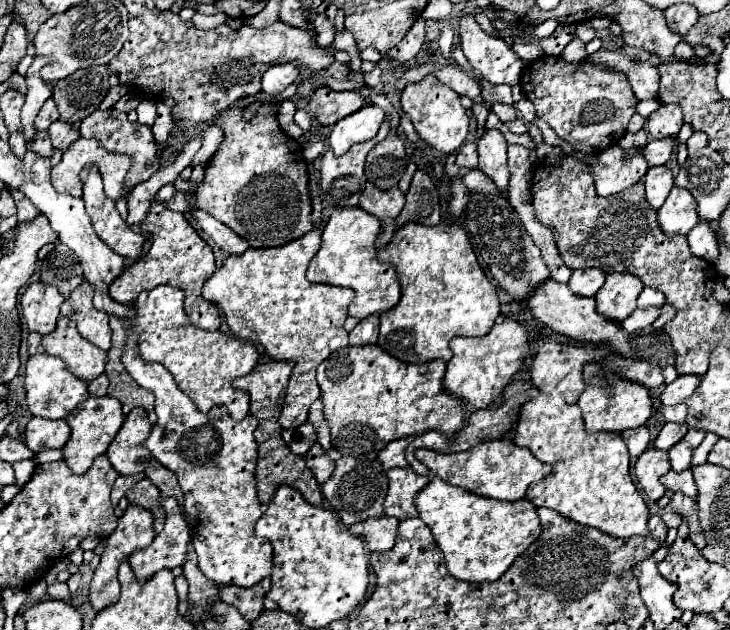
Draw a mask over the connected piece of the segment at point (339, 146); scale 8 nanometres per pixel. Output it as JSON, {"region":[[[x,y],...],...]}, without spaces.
{"region":[[[366,105],[356,113],[340,119],[328,137],[334,155],[344,155],[354,143],[364,143],[376,137],[380,125],[384,123],[384,111],[376,105]]]}

